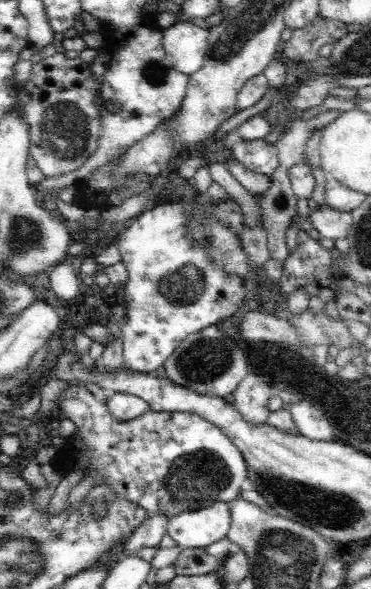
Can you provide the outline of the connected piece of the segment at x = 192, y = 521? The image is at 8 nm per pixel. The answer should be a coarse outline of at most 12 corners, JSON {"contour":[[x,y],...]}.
{"contour":[[229,502],[184,511],[167,522],[179,548],[227,538]]}

